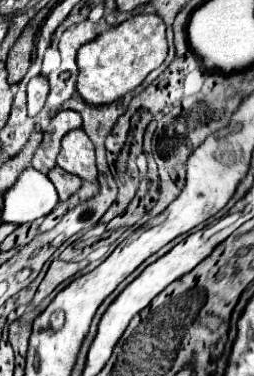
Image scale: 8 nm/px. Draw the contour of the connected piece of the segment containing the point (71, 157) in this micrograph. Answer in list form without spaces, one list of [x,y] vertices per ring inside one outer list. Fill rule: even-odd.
[[[81,128],[71,130],[61,140],[61,152],[57,156],[57,166],[61,166],[65,172],[79,176],[81,180],[87,180],[87,182],[97,180],[93,142]]]

